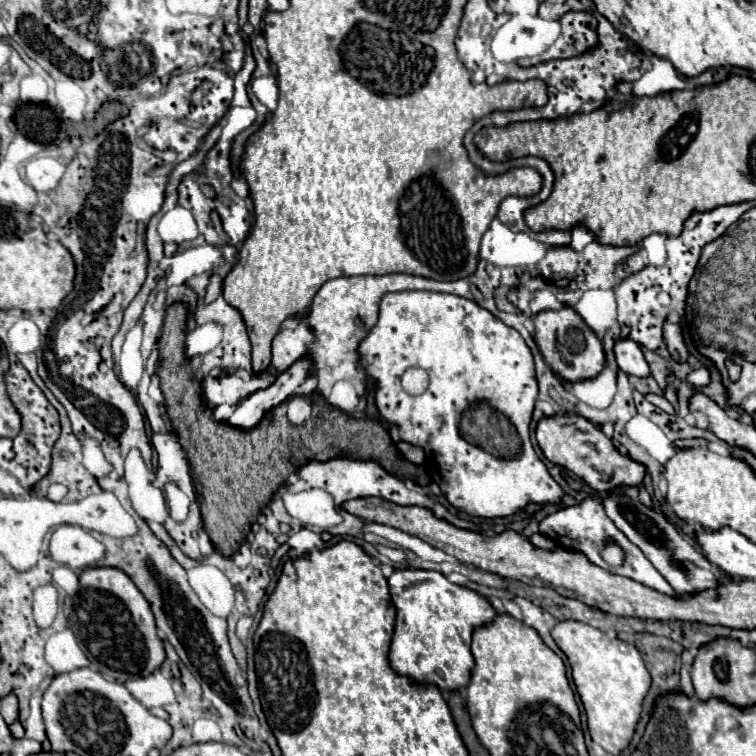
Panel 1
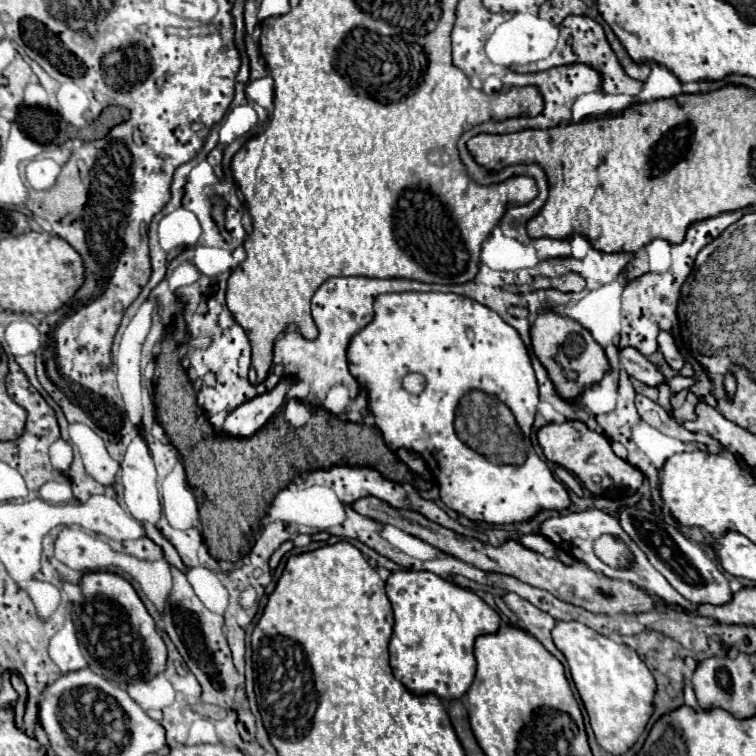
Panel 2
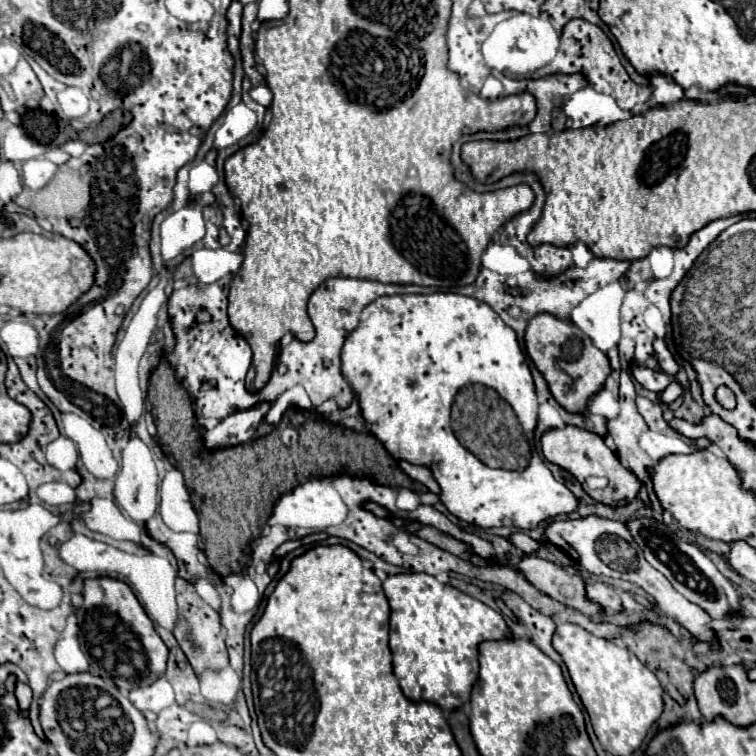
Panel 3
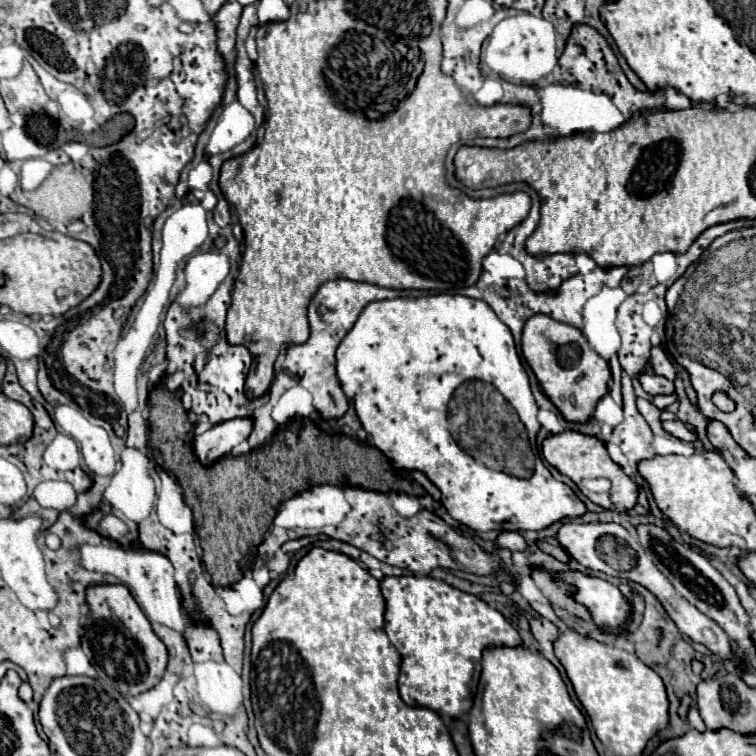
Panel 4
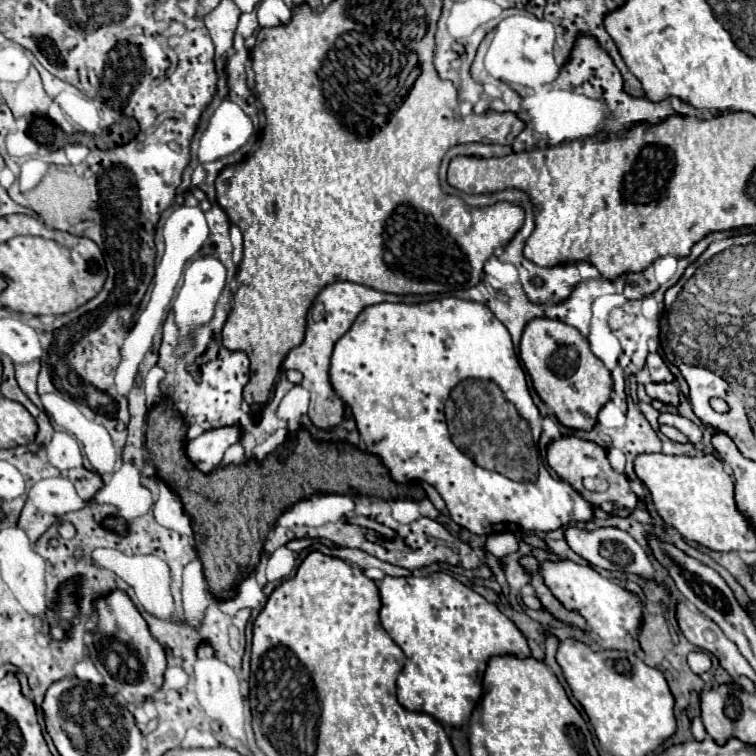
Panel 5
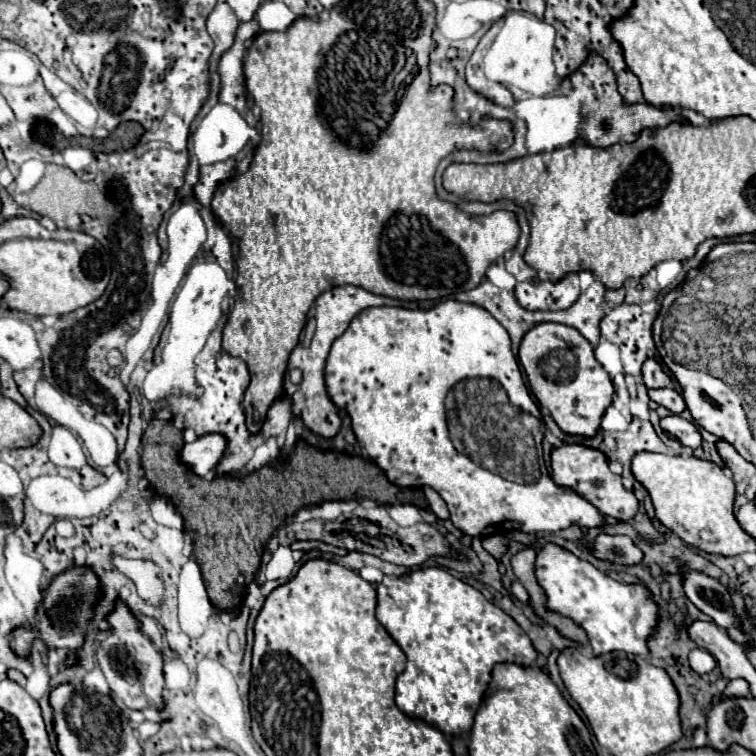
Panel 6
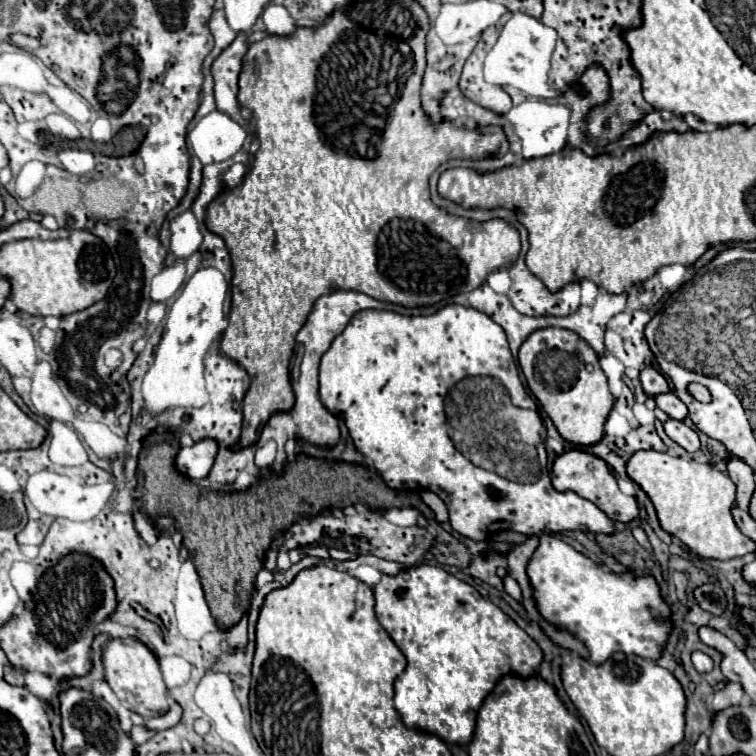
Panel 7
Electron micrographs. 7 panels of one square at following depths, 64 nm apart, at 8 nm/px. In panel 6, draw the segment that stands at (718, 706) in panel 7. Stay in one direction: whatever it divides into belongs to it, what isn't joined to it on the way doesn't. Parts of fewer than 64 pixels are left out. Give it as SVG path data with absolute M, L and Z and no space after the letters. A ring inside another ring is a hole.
M742 678L732 680L724 690L726 696L748 696L750 694L749 684Z

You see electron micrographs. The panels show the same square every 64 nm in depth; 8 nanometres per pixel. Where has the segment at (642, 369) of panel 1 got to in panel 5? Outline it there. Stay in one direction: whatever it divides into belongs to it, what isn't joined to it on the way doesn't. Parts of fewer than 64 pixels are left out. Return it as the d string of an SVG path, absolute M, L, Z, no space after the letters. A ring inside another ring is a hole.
M646 384L646 394L650 398L658 398L666 404L678 404L678 386L676 384Z

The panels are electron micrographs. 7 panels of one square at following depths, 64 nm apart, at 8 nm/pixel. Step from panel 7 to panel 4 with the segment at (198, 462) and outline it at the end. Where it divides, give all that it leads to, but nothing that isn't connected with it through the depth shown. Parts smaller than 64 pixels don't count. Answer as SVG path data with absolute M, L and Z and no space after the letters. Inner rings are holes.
M236 418L220 422L208 432L194 438L194 452L204 466L210 466L212 462L228 454L234 446L248 440L252 428L254 428L252 418Z

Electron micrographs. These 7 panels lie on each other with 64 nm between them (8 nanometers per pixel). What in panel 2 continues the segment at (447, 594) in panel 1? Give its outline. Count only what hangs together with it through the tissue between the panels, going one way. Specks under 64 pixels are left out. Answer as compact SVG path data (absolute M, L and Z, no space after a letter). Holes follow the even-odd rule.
M400 570L386 580L386 594L394 608L390 666L394 676L414 694L436 694L452 700L466 694L474 680L474 638L496 632L500 616L480 596L446 582L434 572Z

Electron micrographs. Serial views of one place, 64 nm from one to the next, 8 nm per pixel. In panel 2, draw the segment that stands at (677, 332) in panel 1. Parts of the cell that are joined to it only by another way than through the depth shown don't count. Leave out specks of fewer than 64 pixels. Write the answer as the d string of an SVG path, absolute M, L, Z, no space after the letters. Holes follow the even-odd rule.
M664 330L660 332L660 336L658 336L658 348L664 352L666 362L668 362L674 370L680 370L680 368L684 366L684 356L680 354L678 344L676 344L672 332L664 332Z

